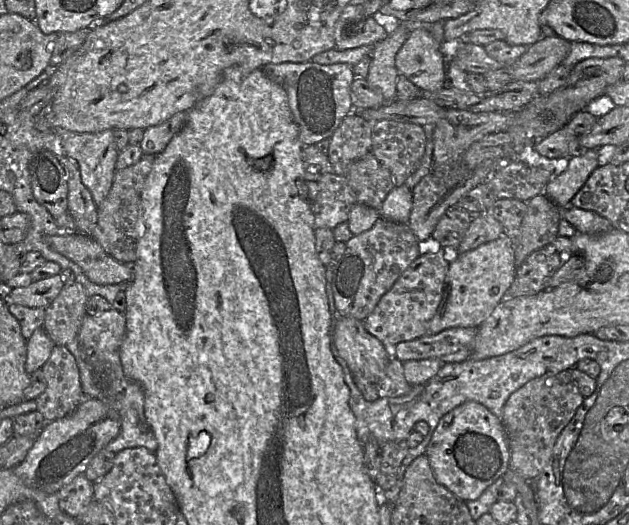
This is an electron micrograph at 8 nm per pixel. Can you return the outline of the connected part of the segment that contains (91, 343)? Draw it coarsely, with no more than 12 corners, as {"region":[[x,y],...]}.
{"region":[[111,308],[86,314],[66,347],[84,398],[120,416],[105,449],[117,454],[158,443],[144,391],[125,374],[126,318]]}

